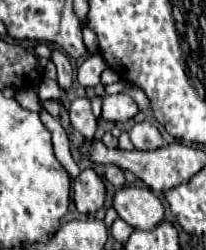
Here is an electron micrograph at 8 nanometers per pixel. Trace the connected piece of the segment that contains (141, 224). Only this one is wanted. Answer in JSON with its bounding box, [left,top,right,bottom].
[113,184,163,230]

